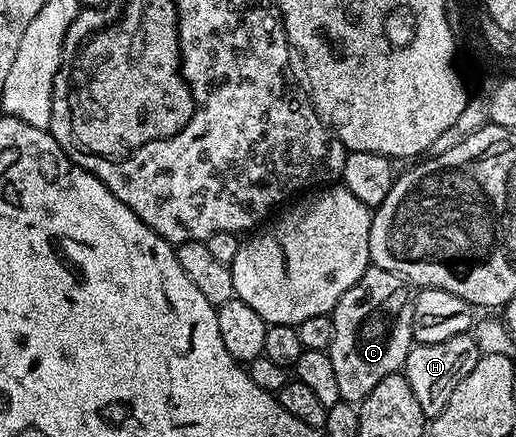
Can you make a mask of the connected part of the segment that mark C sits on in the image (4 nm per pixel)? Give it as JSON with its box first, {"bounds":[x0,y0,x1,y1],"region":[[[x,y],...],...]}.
{"bounds":[328,265,415,403],"region":[[[376,265],[367,268],[364,276],[340,296],[332,311],[334,331],[328,353],[343,402],[362,403],[384,376],[405,367],[408,352],[415,345],[413,311],[414,294],[406,279]]]}

